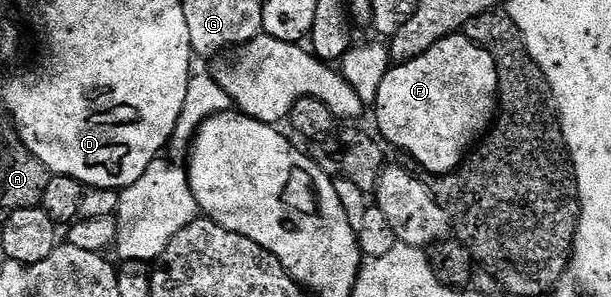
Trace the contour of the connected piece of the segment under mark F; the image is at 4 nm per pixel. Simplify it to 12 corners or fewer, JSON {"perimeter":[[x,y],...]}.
{"perimeter":[[464,33],[390,65],[376,133],[450,174],[498,113]]}

